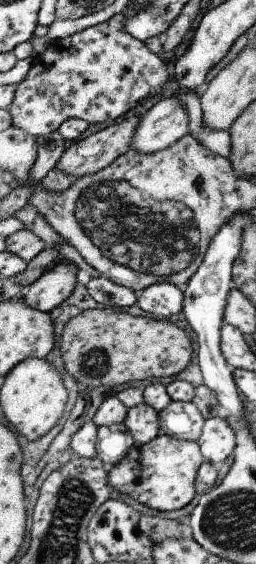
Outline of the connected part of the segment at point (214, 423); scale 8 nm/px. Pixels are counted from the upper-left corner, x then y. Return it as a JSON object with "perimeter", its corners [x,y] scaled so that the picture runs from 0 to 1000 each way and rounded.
{"perimeter":[[[852,739],[797,743],[766,785],[801,817],[852,828],[910,801],[918,791],[910,762],[887,755],[879,743]]]}

